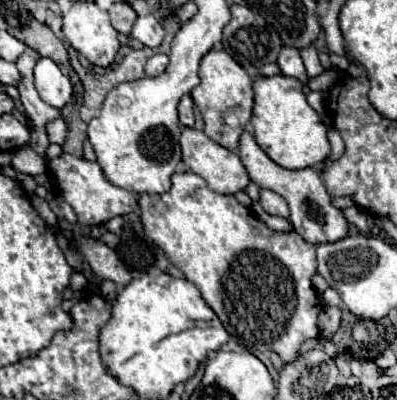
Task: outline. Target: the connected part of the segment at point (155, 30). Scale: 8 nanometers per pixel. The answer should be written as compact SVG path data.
M138 16L134 22L134 28L130 32L134 38L138 38L144 46L160 46L162 38L164 38L164 30L160 26L160 22L156 18L142 18Z

